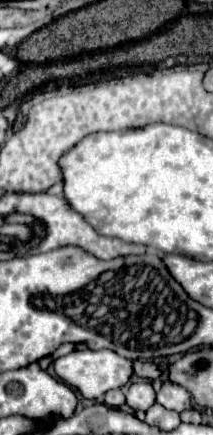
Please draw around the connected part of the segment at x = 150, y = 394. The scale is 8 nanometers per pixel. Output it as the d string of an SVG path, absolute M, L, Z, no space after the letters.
M149 381L131 383L127 389L127 405L135 411L147 411L155 403L155 391Z

